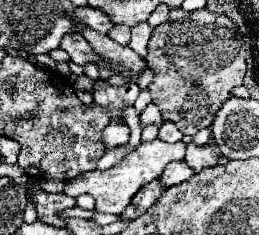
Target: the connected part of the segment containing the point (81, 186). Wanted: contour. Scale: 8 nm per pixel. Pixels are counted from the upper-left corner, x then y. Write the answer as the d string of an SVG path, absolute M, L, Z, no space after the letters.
M154 138L150 142L142 142L130 156L126 156L124 160L120 160L118 164L114 164L108 170L92 170L92 172L84 172L74 180L66 182L64 194L76 198L80 194L90 194L96 200L96 210L98 212L110 212L110 214L122 214L124 208L130 204L130 198L148 182L152 182L154 178L158 178L162 174L162 170L174 162L174 160L184 160L184 152L186 152L186 144L184 142L164 142L160 138Z

